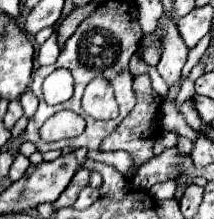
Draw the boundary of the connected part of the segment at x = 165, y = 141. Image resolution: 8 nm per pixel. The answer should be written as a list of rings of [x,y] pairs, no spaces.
[[[164,132],[162,136],[156,139],[153,153],[154,155],[160,155],[164,149],[174,147],[177,144],[177,136],[171,132]]]

